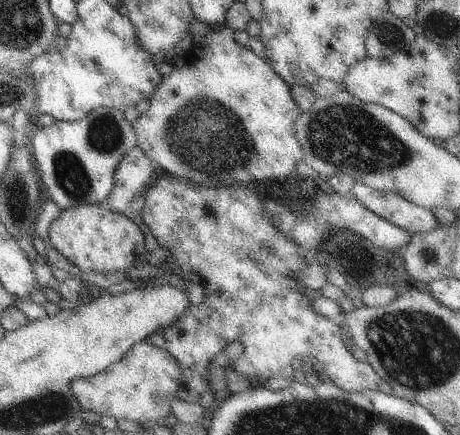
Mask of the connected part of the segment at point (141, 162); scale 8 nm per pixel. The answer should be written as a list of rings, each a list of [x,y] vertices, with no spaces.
[[[135,146],[128,150],[115,170],[115,186],[103,205],[116,213],[129,214],[131,202],[145,192],[147,182],[153,176],[152,160]]]

